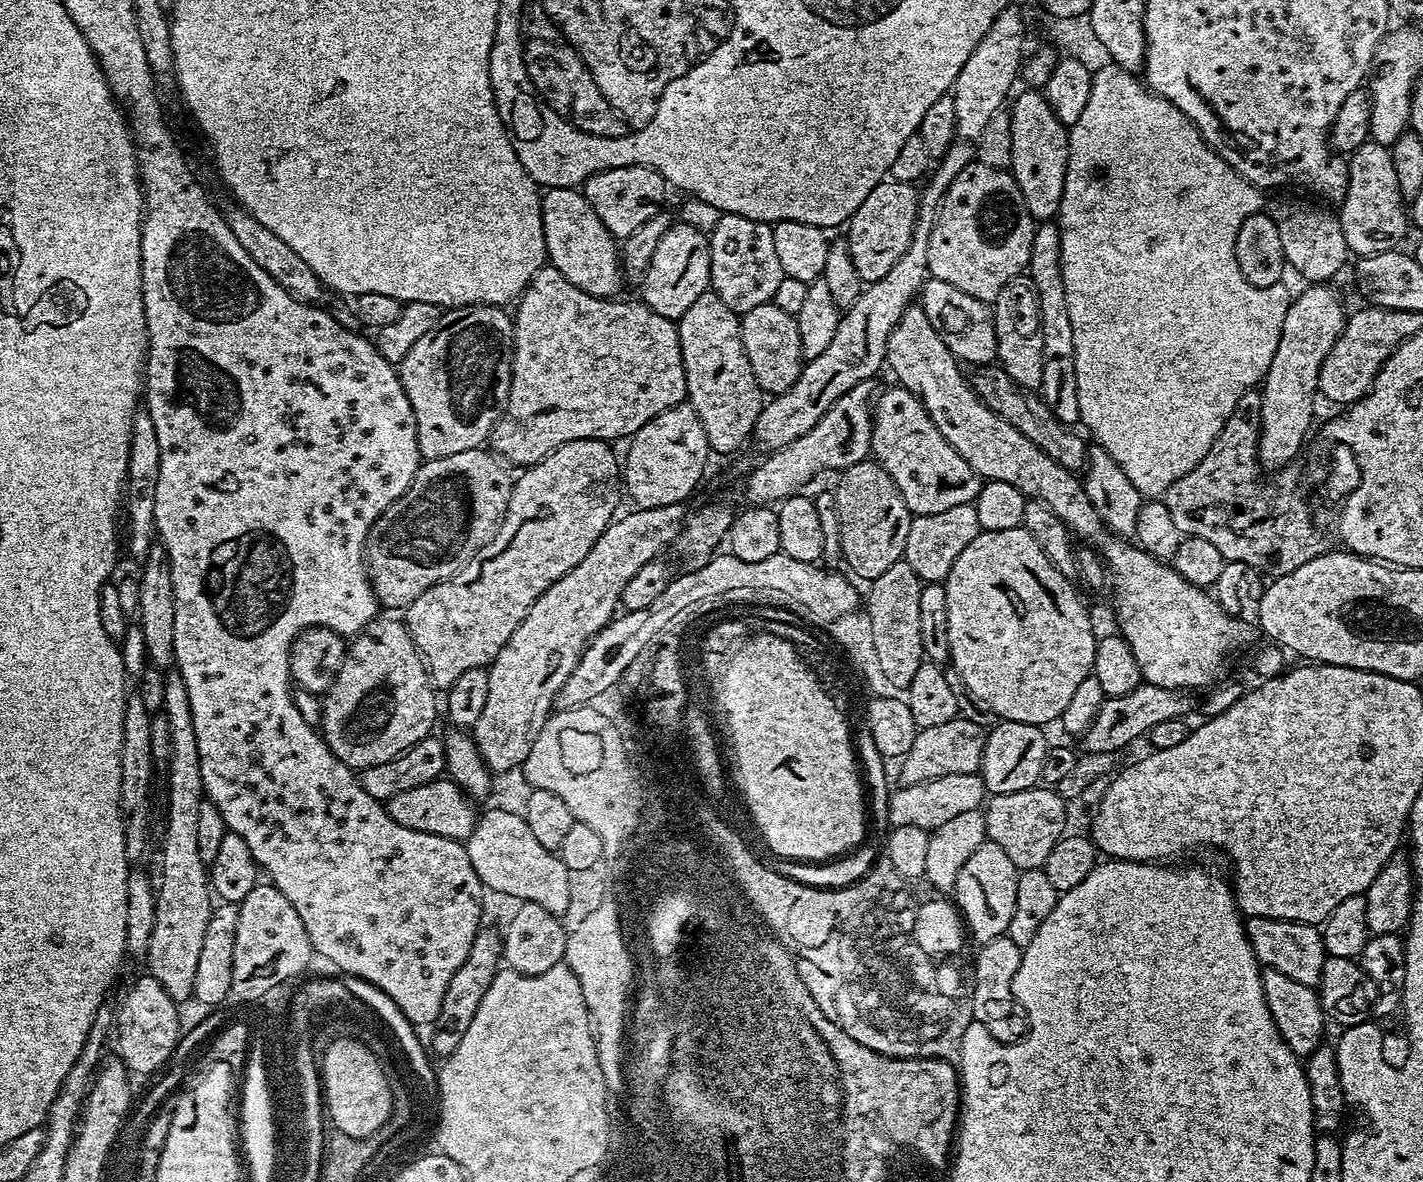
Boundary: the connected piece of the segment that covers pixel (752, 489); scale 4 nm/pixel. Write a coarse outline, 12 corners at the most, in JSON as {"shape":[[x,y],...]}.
{"shape":[[832,413],[747,481],[751,505],[777,504],[820,470],[844,472],[863,461],[832,448]]}

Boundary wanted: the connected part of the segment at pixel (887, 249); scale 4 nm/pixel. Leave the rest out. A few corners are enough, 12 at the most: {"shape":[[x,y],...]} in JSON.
{"shape":[[874,186],[839,225],[861,290],[904,245],[909,189]]}

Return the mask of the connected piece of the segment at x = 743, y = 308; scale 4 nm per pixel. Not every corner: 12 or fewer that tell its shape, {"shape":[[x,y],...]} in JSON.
{"shape":[[767,227],[702,233],[703,295],[735,318],[782,279]]}

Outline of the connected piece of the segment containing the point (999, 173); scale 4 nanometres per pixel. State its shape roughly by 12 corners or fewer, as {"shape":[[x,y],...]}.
{"shape":[[973,158],[931,275],[995,302],[1038,256],[1015,167]]}

